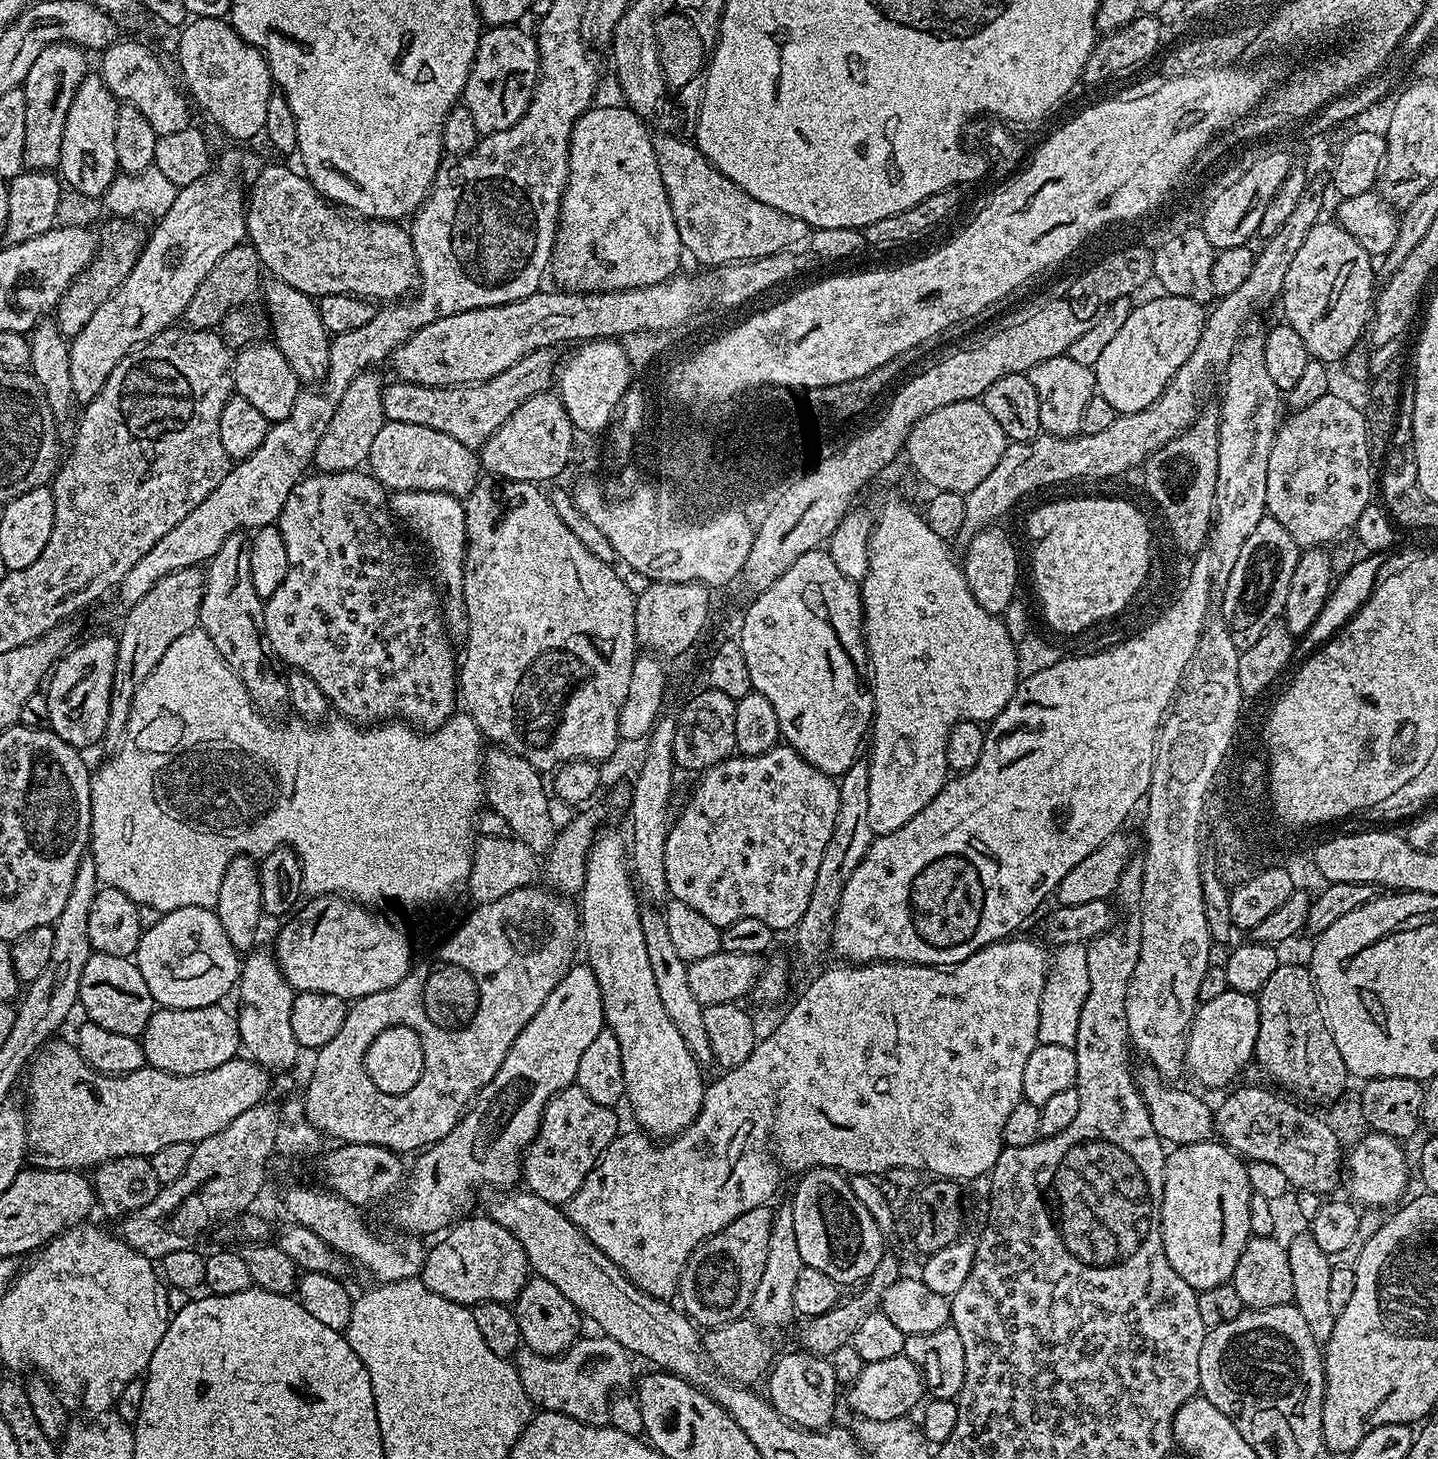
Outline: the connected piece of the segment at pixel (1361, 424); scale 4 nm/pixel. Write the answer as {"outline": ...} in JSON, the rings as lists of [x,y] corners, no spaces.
{"outline":[[[1335,394],[1318,398],[1318,402],[1295,409],[1291,415],[1277,427],[1270,450],[1270,463],[1266,466],[1266,512],[1282,522],[1286,534],[1290,534],[1302,550],[1324,548],[1343,532],[1351,533],[1362,510],[1373,503],[1374,461],[1368,449],[1368,423],[1359,407]]]}

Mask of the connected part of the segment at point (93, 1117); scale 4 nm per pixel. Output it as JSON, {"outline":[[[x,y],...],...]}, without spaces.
{"outline":[[[56,1038],[45,1044],[36,1053],[30,1064],[32,1077],[28,1080],[28,1108],[26,1104],[26,1119],[28,1121],[28,1151],[26,1156],[35,1167],[41,1170],[92,1170],[99,1164],[127,1156],[151,1158],[158,1150],[162,1150],[162,1146],[170,1146],[173,1142],[186,1142],[194,1146],[199,1140],[210,1138],[210,1134],[218,1134],[218,1130],[226,1130],[226,1126],[230,1126],[230,1122],[234,1122],[234,1118],[238,1118],[238,1114],[250,1110],[250,1106],[261,1103],[267,1097],[264,1095],[267,1094],[268,1088],[270,1092],[269,1073],[261,1064],[257,1064],[251,1058],[237,1058],[230,1062],[222,1062],[222,1066],[214,1066],[214,1070],[206,1070],[202,1074],[190,1074],[189,1076],[176,1076],[173,1072],[163,1072],[151,1066],[139,1068],[125,1076],[105,1076],[103,1072],[94,1070],[84,1061],[75,1043],[68,1041],[67,1044],[66,1041],[60,1039]]]}

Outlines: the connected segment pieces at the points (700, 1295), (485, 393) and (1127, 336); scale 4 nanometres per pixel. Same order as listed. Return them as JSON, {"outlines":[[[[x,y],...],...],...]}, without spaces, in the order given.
{"outlines":[[[[768,1206],[746,1210],[746,1214],[718,1230],[718,1234],[706,1237],[690,1254],[680,1275],[678,1304],[701,1329],[729,1324],[751,1309],[754,1290],[758,1290],[762,1270],[766,1270],[773,1215],[773,1209]]],[[[551,348],[534,350],[526,354],[526,358],[514,362],[514,366],[502,370],[502,374],[494,374],[494,378],[477,384],[426,386],[405,382],[385,383],[381,394],[385,421],[430,426],[430,430],[450,434],[450,438],[462,442],[462,446],[479,450],[496,433],[498,426],[502,426],[502,422],[506,422],[506,418],[510,418],[522,402],[526,402],[526,398],[553,387],[558,372],[556,354]]],[[[1160,294],[1157,300],[1137,303],[1126,322],[1122,322],[1122,330],[1110,338],[1106,350],[1102,350],[1102,358],[1098,358],[1094,369],[1098,395],[1106,398],[1118,414],[1149,408],[1164,393],[1190,354],[1194,354],[1205,319],[1205,305],[1190,298]]]]}

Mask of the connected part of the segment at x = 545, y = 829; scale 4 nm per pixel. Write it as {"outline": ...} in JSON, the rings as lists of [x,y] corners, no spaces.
{"outline":[[[496,746],[488,751],[482,760],[485,801],[498,811],[509,823],[513,837],[522,841],[536,856],[545,855],[555,840],[556,825],[550,814],[548,796],[542,780],[543,775],[536,768],[509,749]]]}

